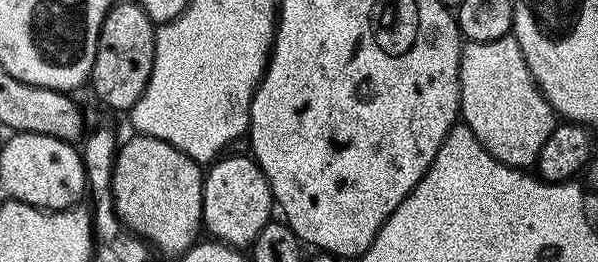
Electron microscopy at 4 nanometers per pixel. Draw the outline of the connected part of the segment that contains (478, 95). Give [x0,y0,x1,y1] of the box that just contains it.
[460,35,556,170]

